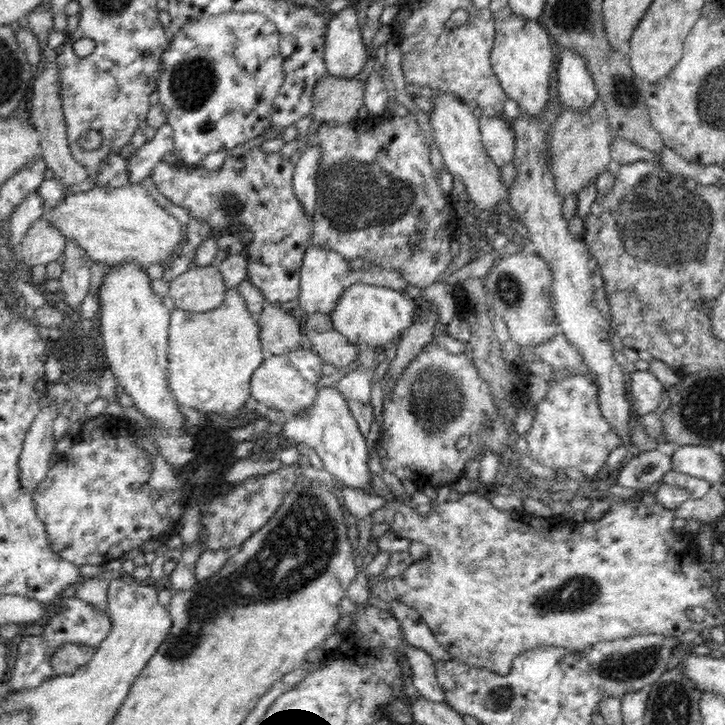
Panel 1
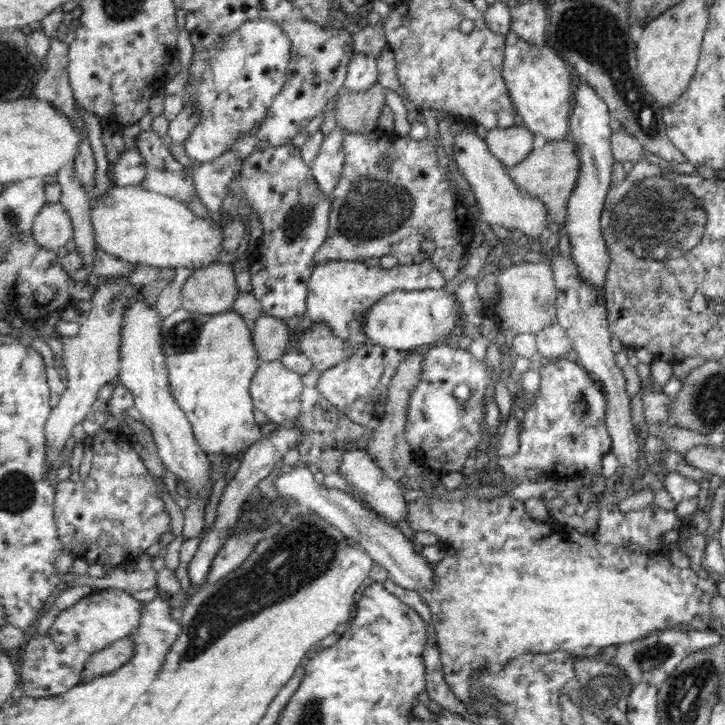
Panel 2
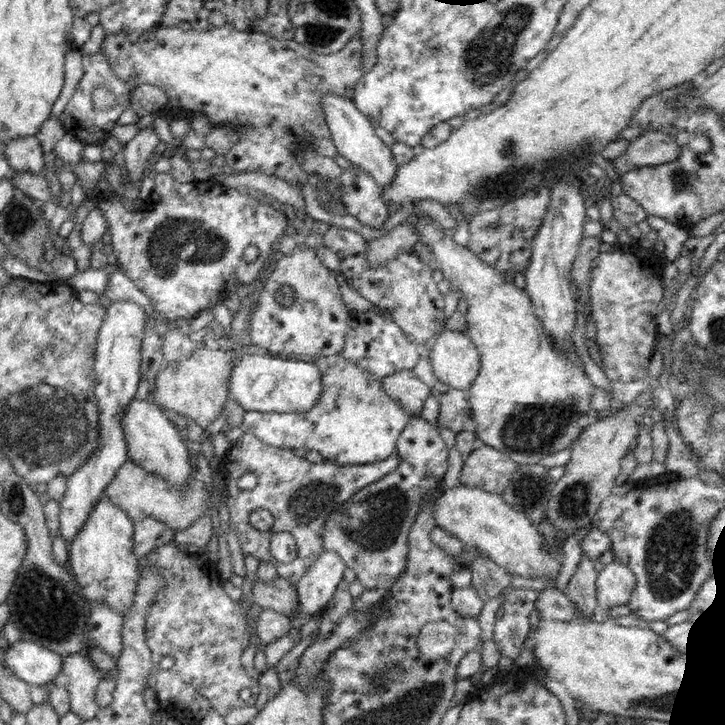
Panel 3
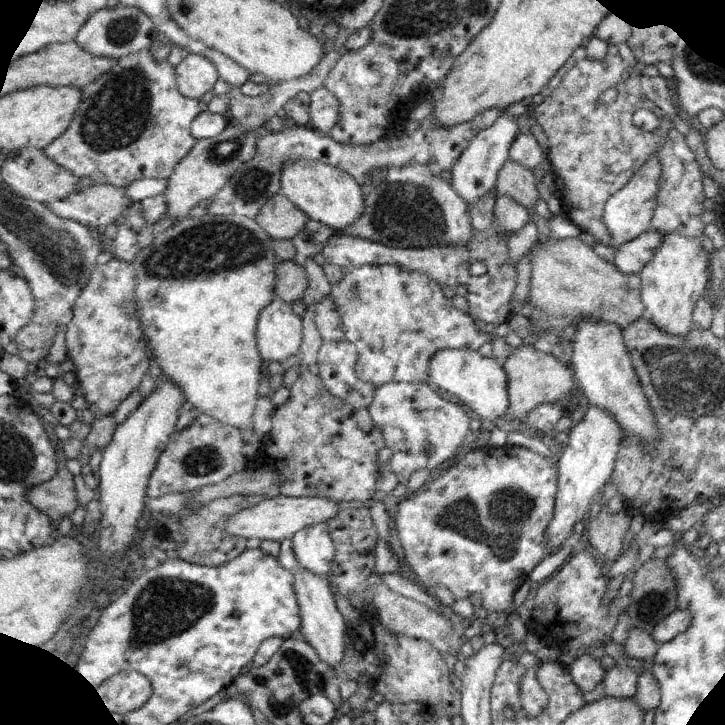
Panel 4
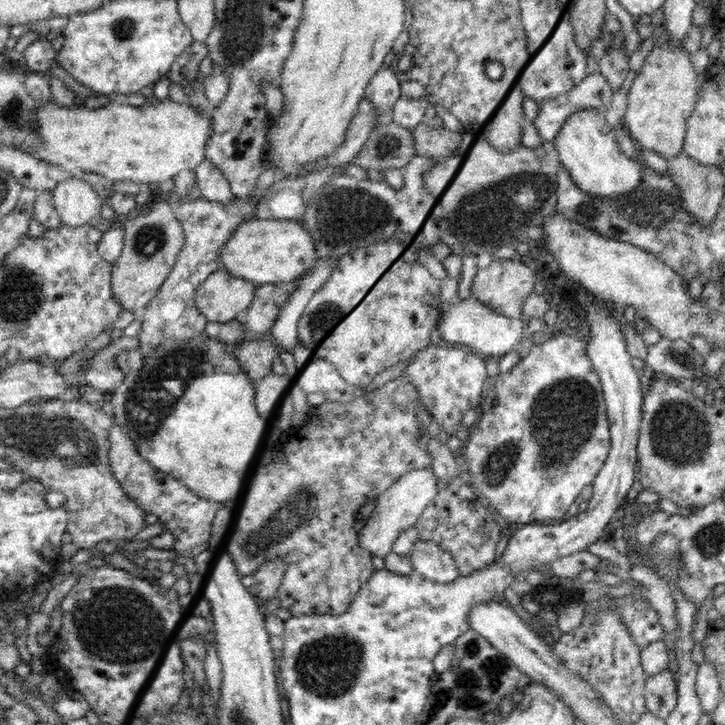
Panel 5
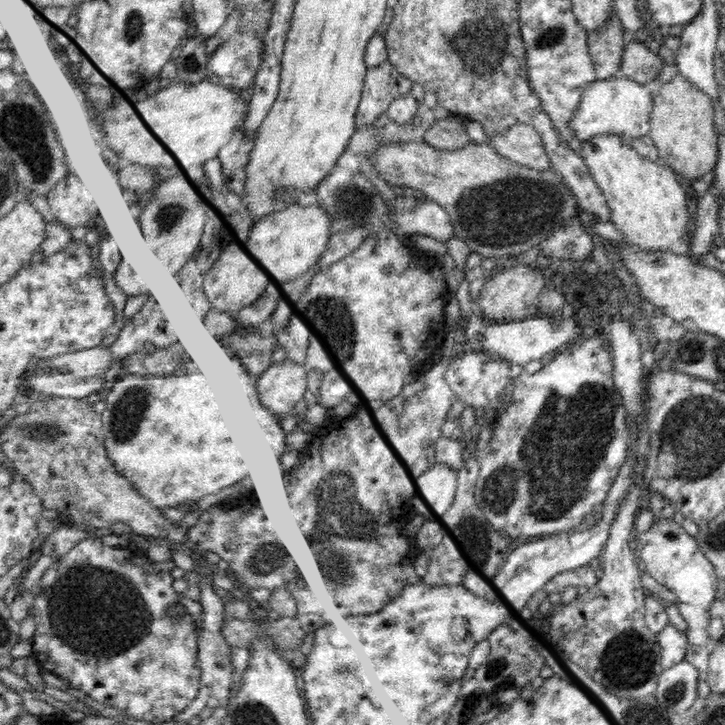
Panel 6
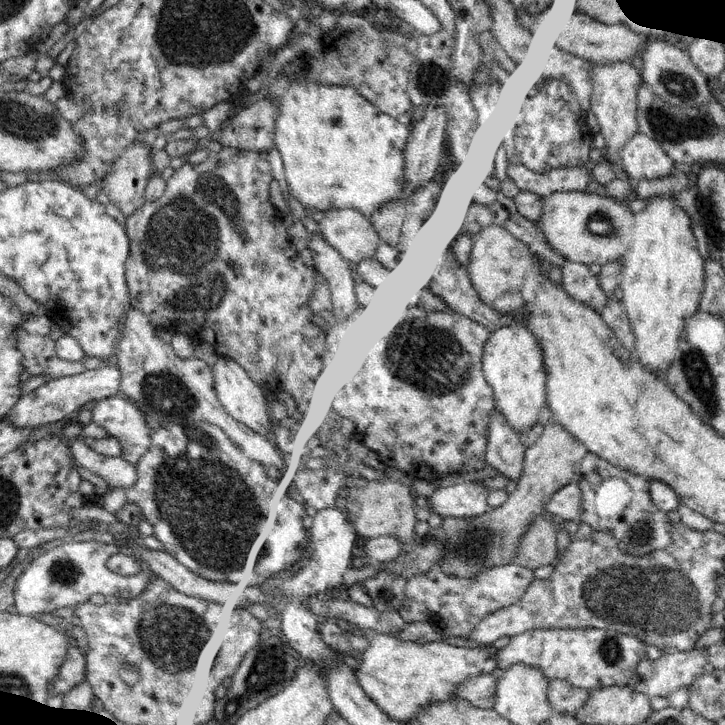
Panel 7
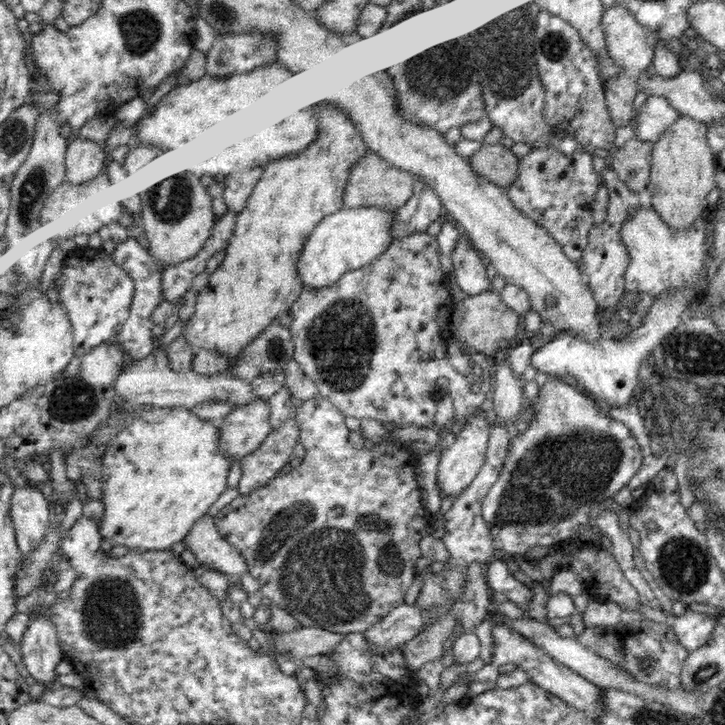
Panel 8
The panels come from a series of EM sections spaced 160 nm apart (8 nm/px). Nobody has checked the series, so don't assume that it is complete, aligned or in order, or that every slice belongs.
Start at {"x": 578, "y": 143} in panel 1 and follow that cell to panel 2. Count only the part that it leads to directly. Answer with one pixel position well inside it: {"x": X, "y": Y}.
{"x": 549, "y": 174}

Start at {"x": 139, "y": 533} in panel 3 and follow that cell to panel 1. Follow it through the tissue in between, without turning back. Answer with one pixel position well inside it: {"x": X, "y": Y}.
{"x": 500, "y": 139}

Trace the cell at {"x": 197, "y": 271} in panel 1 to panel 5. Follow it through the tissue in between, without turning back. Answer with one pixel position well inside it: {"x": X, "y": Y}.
{"x": 225, "y": 296}

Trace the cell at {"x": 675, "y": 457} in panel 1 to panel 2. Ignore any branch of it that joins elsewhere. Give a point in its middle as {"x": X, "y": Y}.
{"x": 715, "y": 461}

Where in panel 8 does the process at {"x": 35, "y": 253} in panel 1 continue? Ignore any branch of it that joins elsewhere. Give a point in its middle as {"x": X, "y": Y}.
{"x": 87, "y": 160}

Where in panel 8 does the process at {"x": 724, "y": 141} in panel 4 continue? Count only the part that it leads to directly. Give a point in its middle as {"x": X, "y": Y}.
{"x": 631, "y": 47}

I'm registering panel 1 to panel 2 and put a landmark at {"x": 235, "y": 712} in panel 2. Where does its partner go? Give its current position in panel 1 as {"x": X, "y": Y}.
{"x": 220, "y": 714}

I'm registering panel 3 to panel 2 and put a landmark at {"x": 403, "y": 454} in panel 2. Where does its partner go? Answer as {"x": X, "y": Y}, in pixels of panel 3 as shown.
{"x": 348, "y": 264}

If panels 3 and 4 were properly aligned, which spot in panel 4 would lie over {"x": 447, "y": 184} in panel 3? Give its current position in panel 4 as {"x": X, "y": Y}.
{"x": 228, "y": 511}

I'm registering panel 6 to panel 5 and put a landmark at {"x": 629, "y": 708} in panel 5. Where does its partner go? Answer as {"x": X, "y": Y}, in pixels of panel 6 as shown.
{"x": 632, "y": 719}

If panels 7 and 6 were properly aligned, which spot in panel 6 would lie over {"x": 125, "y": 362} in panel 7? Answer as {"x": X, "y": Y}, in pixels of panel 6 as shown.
{"x": 474, "y": 587}

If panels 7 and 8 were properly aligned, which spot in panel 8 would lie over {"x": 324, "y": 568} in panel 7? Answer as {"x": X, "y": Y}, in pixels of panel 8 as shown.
{"x": 571, "y": 343}

